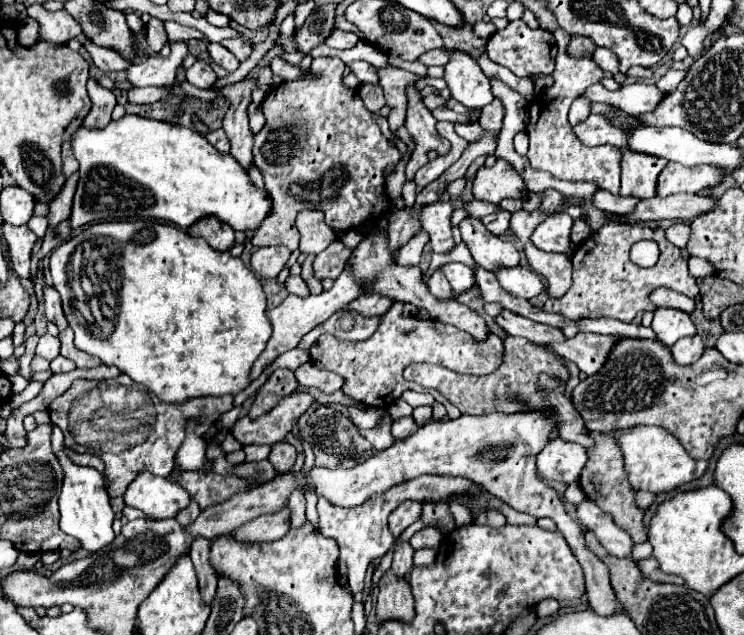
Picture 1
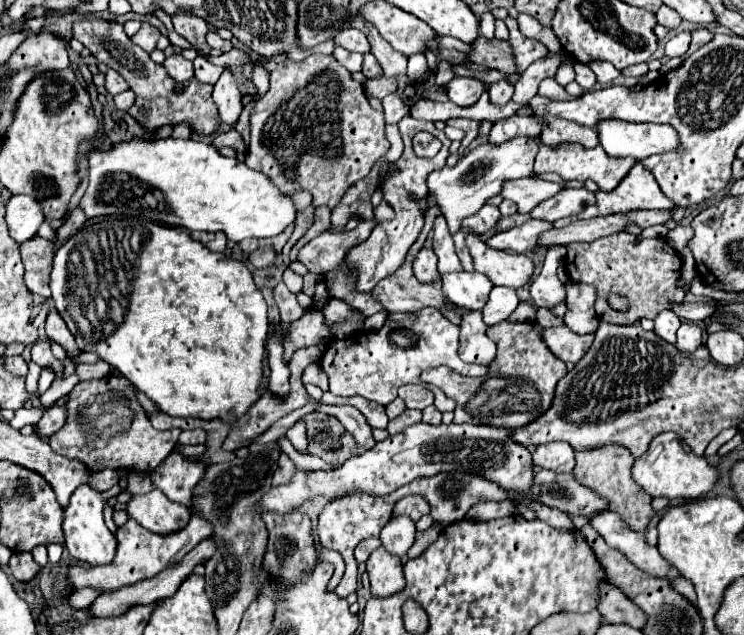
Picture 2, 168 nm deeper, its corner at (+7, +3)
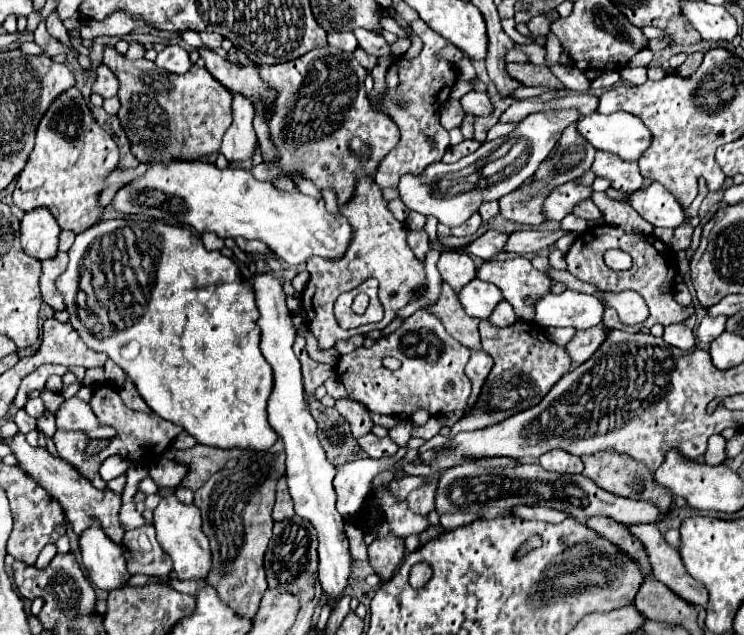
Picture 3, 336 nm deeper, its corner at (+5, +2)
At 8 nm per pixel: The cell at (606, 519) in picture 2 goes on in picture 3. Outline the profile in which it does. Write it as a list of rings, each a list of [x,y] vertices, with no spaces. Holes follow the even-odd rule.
[[[639,524],[629,526],[629,530],[645,544],[649,552],[649,562],[653,566],[653,576],[663,582],[671,592],[675,592],[681,600],[693,606],[707,608],[707,588],[685,570],[679,550],[665,542],[665,536],[659,532],[659,528],[655,524]]]

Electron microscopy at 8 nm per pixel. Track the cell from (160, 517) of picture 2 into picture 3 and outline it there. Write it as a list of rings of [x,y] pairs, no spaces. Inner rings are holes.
[[[173,494],[165,496],[161,504],[155,508],[153,526],[157,530],[157,542],[171,556],[173,570],[179,580],[197,580],[199,586],[207,584],[207,576],[211,572],[211,550],[209,540],[201,530],[201,512],[197,506],[187,506],[179,502]]]

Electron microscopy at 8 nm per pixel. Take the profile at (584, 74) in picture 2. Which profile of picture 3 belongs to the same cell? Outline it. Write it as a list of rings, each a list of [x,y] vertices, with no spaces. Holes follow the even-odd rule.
[[[605,70],[597,80],[591,82],[591,86],[593,86],[593,88],[611,88],[611,86],[615,86],[617,82],[619,82],[619,72],[615,72],[615,70]]]

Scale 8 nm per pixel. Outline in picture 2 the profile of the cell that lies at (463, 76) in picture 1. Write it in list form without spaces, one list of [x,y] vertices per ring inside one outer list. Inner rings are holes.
[[[453,77],[447,85],[447,91],[449,91],[449,99],[455,103],[455,105],[473,105],[477,103],[477,99],[487,91],[487,83],[483,81],[477,81],[473,77]]]

